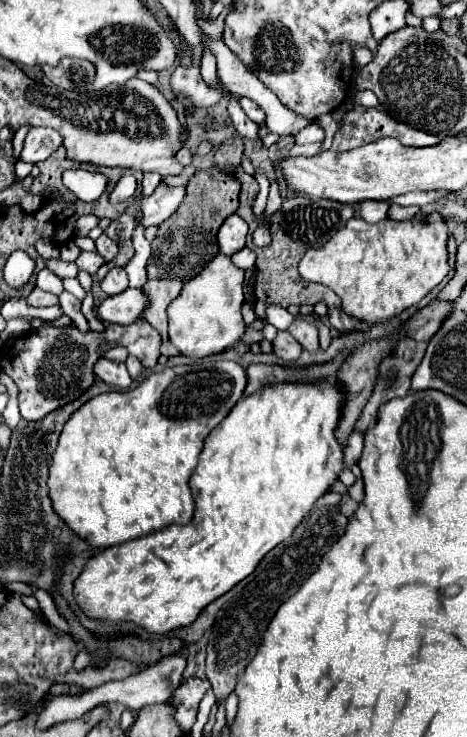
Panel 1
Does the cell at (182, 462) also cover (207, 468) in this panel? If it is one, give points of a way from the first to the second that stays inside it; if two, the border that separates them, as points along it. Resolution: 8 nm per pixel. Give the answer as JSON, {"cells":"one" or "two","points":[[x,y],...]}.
{"cells":"two","points":[[195,506],[189,479],[198,465],[199,457],[204,447],[204,440],[208,437],[208,434],[212,433],[212,430],[215,430]]}

